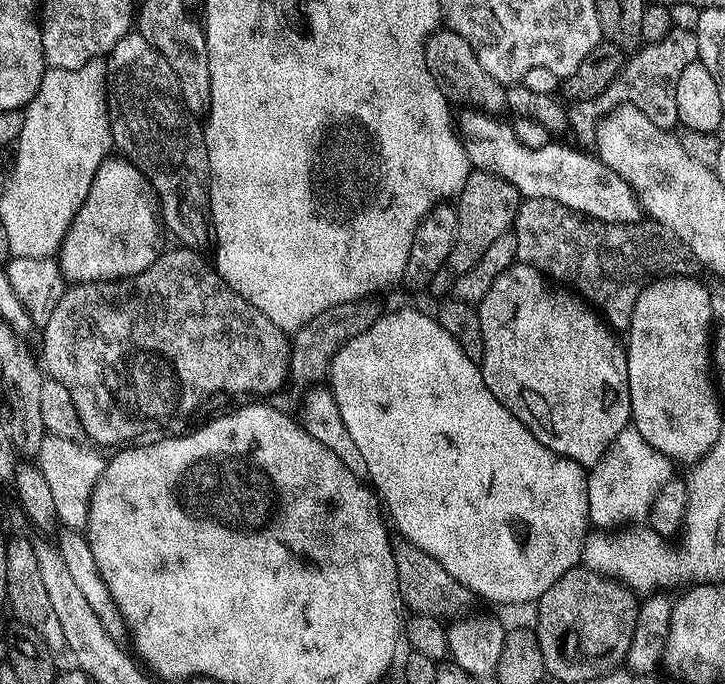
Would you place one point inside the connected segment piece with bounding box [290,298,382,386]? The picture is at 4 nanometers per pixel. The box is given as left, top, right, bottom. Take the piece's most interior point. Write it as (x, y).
(314, 346)

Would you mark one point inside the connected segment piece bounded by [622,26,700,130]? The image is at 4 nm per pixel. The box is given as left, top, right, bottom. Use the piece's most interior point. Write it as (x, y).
(653, 70)

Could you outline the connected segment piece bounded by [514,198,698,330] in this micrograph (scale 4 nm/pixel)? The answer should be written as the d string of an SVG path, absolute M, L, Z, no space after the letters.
M550 198L525 199L516 212L516 222L514 225L514 231L518 238L518 254L516 258L519 263L528 264L532 268L537 268L539 272L544 273L545 276L551 278L553 281L567 286L571 291L586 298L587 303L594 306L595 311L599 313L613 329L627 330L632 321L632 315L634 314L634 302L638 302L638 294L642 294L642 290L645 286L651 284L653 280L661 276L691 276L697 271L695 268L698 268L696 257L692 255L691 250L688 249L674 233L663 228L661 224L655 222L644 223L645 222L635 222L632 224L603 224L601 220L589 220L587 216L581 216L580 213L570 210L566 206L562 206L562 202L554 202Z

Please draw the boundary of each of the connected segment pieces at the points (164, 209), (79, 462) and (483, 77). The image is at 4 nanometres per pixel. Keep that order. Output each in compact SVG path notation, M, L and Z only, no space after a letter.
M128 31L118 43L114 45L112 51L106 57L107 65L107 101L108 101L108 121L110 122L110 130L112 131L112 143L115 151L119 153L125 160L129 160L131 164L148 180L148 184L155 192L160 210L160 218L165 229L168 228L172 232L176 232L180 228L180 216L184 219L184 224L190 231L196 232L200 228L200 223L205 223L206 209L208 207L208 151L206 150L206 142L204 141L204 129L201 121L193 113L189 112L188 107L182 102L180 91L178 90L178 78L174 78L174 70L170 70L170 62L166 62L166 58L162 54L158 54L158 50L154 50L154 46L150 46L150 42L146 42L146 38L140 36L139 31Z
M45 435L40 444L38 463L54 498L54 510L59 523L68 530L84 530L88 527L88 503L94 486L102 474L106 463L95 447L87 443L79 444L79 439L71 436Z
M437 30L432 33L432 37L424 44L426 54L426 66L438 82L442 94L453 105L464 110L475 110L477 112L487 112L489 114L503 113L508 107L508 93L505 85L500 84L486 70L482 70L482 62L478 62L478 54L462 38L462 34L451 30Z

